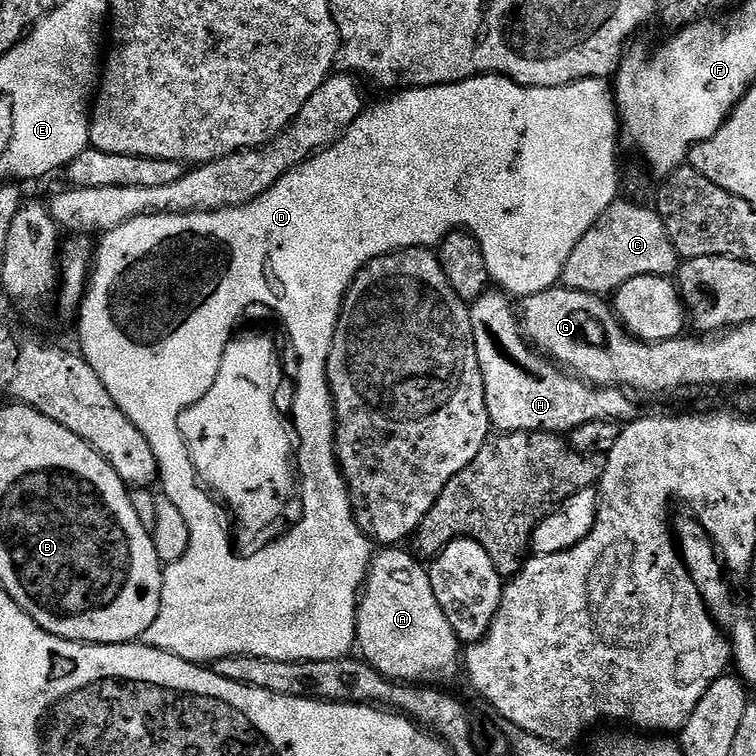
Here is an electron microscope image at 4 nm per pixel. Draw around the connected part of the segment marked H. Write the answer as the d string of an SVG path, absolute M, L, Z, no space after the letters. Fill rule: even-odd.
M487 290L473 301L470 304L470 322L478 366L484 379L488 422L497 433L570 434L578 426L586 426L586 422L631 422L637 419L638 411L632 401L635 399L627 391L597 388L577 380L531 347L520 331L517 309L503 291Z

